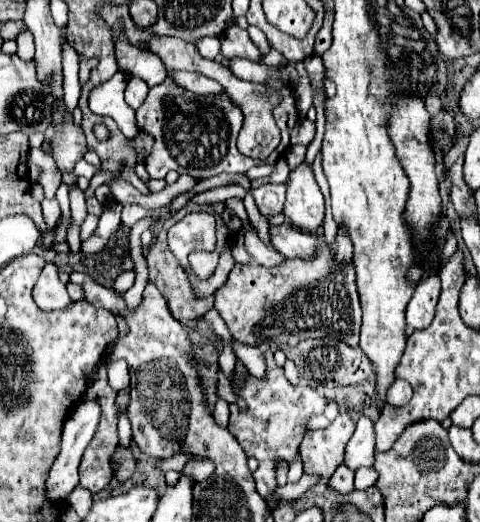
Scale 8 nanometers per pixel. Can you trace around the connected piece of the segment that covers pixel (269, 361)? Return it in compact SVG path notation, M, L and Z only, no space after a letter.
M272 349L264 351L266 357L266 377L256 379L254 375L248 375L246 379L240 379L236 371L232 371L230 385L238 399L246 401L246 409L242 411L236 403L230 403L230 425L228 431L236 437L236 441L242 445L244 453L258 459L258 469L254 471L254 481L258 493L272 501L274 489L276 489L276 465L278 461L292 463L300 453L300 443L306 435L306 423L310 417L324 411L326 399L318 395L314 389L308 387L296 387L284 377L284 369L276 365Z

